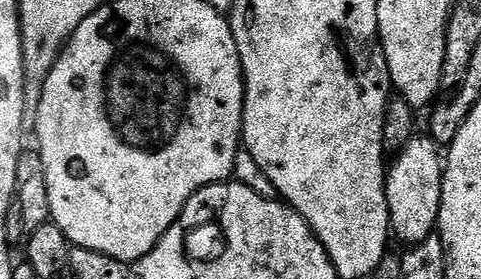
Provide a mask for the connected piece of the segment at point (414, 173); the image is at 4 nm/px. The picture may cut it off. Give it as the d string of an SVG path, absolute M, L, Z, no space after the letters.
M416 135L397 153L386 175L386 198L390 212L390 231L395 238L403 241L403 246L419 245L424 239L435 236L440 215L440 195L442 194L442 171L444 157L433 137Z

